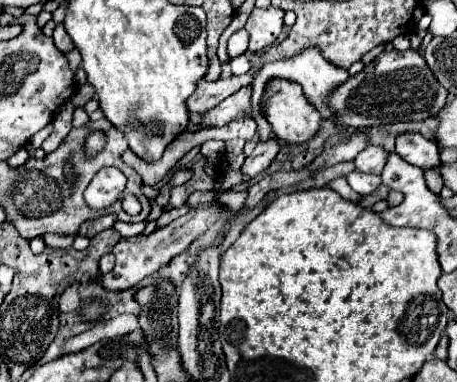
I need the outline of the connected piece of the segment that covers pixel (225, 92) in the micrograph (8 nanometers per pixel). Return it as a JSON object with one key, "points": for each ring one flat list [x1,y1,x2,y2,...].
{"points":[[253,67,249,69,245,75,237,75,237,77,229,77,229,79,219,79,219,81,201,81,195,89,195,93,191,95,191,99,187,99,187,107,193,113,205,113,209,109,213,109,215,105,219,105,223,99,227,99,229,95,233,95,237,89,241,89,243,85,249,85,253,81,253,77,259,73,261,67]]}

